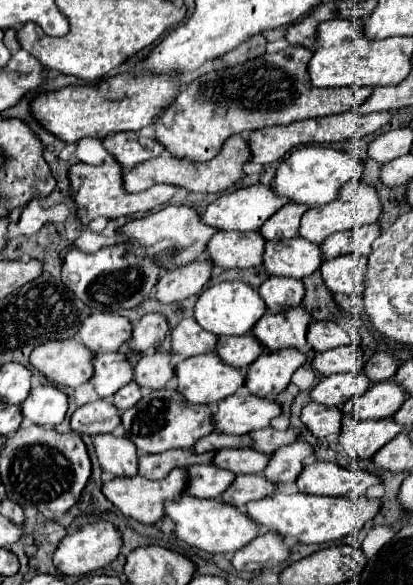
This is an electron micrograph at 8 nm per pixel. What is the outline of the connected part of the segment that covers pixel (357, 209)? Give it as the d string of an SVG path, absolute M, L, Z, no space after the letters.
M345 184L339 190L339 196L329 202L325 208L309 208L303 218L301 218L301 226L299 226L299 236L303 236L305 240L313 242L313 244L321 244L321 240L325 240L327 236L335 234L335 232L347 232L351 228L361 228L365 224L373 224L379 218L381 212L381 202L379 196L375 192L375 188L371 188L369 184Z

